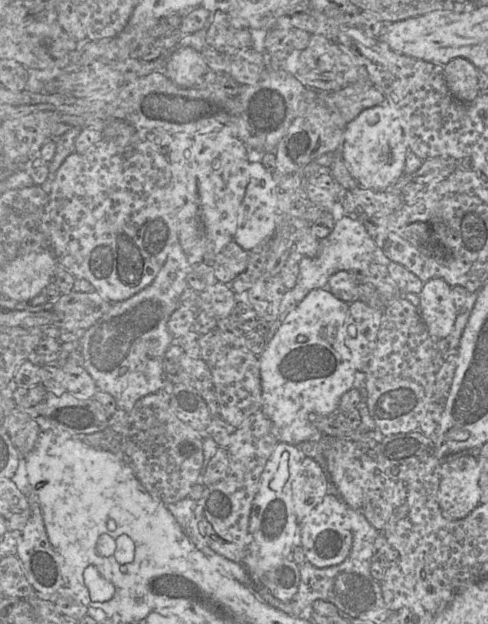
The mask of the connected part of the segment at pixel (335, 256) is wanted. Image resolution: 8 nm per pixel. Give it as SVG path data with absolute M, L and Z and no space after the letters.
M345 215L335 222L333 231L320 240L317 256L302 258L299 264L297 282L292 289L287 290L284 294L278 319L282 323L311 290L327 287L329 277L332 274L338 271L359 272L366 269L373 262L388 266L391 260L376 245L360 219L356 216Z

